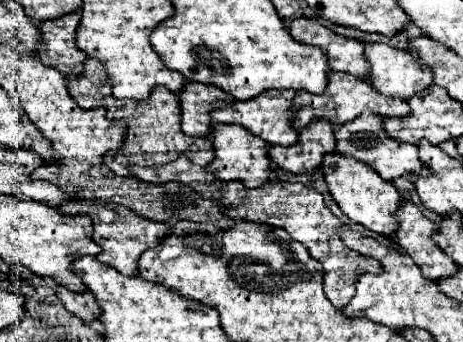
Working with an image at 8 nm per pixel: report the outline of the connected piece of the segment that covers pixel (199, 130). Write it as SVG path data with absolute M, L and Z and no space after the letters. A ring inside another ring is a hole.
M185 83L185 89L177 93L181 103L181 129L187 135L205 137L211 131L209 111L225 107L233 101L215 85L205 83Z

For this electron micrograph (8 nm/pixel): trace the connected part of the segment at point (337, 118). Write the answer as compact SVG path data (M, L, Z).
M335 71L329 73L327 87L321 95L295 93L295 105L297 105L297 109L295 109L295 113L291 113L291 125L293 125L295 131L301 131L313 119L327 119L333 125L343 125L343 123L355 119L357 115L361 115L363 111L371 111L371 113L377 113L377 115L389 115L389 117L409 115L407 101L399 101L395 97L383 97L367 81L357 79L349 73L335 73Z

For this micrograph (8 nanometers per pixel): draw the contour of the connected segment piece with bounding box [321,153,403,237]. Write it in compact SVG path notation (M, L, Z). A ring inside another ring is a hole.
M329 153L323 159L321 171L325 175L327 187L341 207L341 211L355 223L365 225L369 231L375 231L379 235L393 237L397 229L397 207L403 201L403 197L397 193L393 183L383 181L369 165L363 165L363 161L355 161L349 157L343 157L339 153Z

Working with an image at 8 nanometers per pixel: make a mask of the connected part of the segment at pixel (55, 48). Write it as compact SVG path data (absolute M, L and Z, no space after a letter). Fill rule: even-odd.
M69 13L57 19L41 21L41 41L33 51L33 57L43 65L49 65L63 75L79 75L87 55L75 47L75 29L79 25L79 13Z

